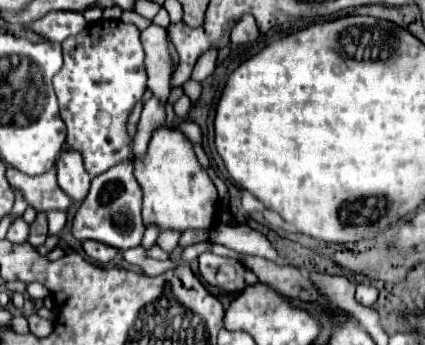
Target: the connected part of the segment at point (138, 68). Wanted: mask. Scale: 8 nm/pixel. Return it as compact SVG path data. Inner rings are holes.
M100 20L88 24L82 34L66 38L62 42L64 66L54 76L54 90L60 104L60 116L68 128L66 144L80 150L84 156L84 166L90 176L98 176L114 164L132 156L132 140L126 134L126 120L134 104L142 100L146 90L146 68L144 68L144 48L140 44L140 30L134 24L124 24L120 20Z

